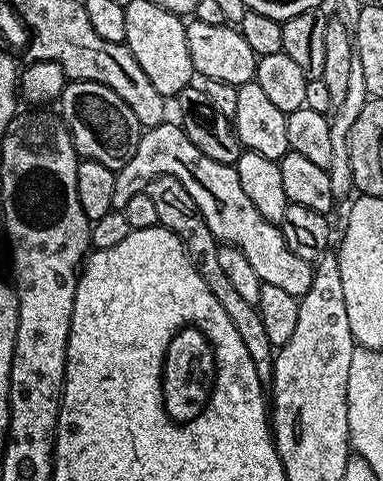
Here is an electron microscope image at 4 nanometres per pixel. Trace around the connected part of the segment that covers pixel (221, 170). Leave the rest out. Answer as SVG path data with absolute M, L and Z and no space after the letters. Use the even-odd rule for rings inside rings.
M164 120L156 126L148 126L139 135L137 152L125 164L125 168L115 171L113 184L113 207L123 210L133 196L144 193L147 185L154 178L173 176L181 180L185 192L193 196L193 204L201 212L205 224L209 224L209 232L213 232L216 242L228 246L236 246L245 252L245 260L253 267L253 272L263 282L285 288L289 296L300 299L309 292L313 284L316 267L310 262L301 260L295 255L283 238L282 229L276 223L265 220L257 208L249 200L245 188L241 188L241 176L237 176L234 165L221 164L213 160L213 156L205 156L193 140L183 131L178 121Z

